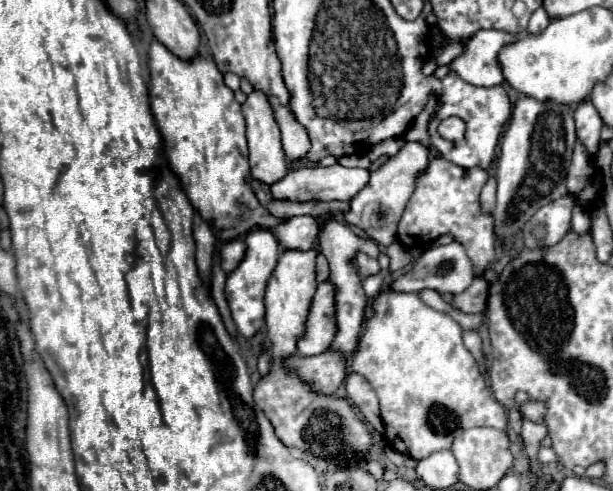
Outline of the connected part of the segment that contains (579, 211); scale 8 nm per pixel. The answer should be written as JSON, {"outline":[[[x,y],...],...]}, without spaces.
{"outline":[[[574,207],[572,227],[574,227],[578,233],[588,231],[588,227],[590,227],[590,213],[588,213],[584,207]]]}

